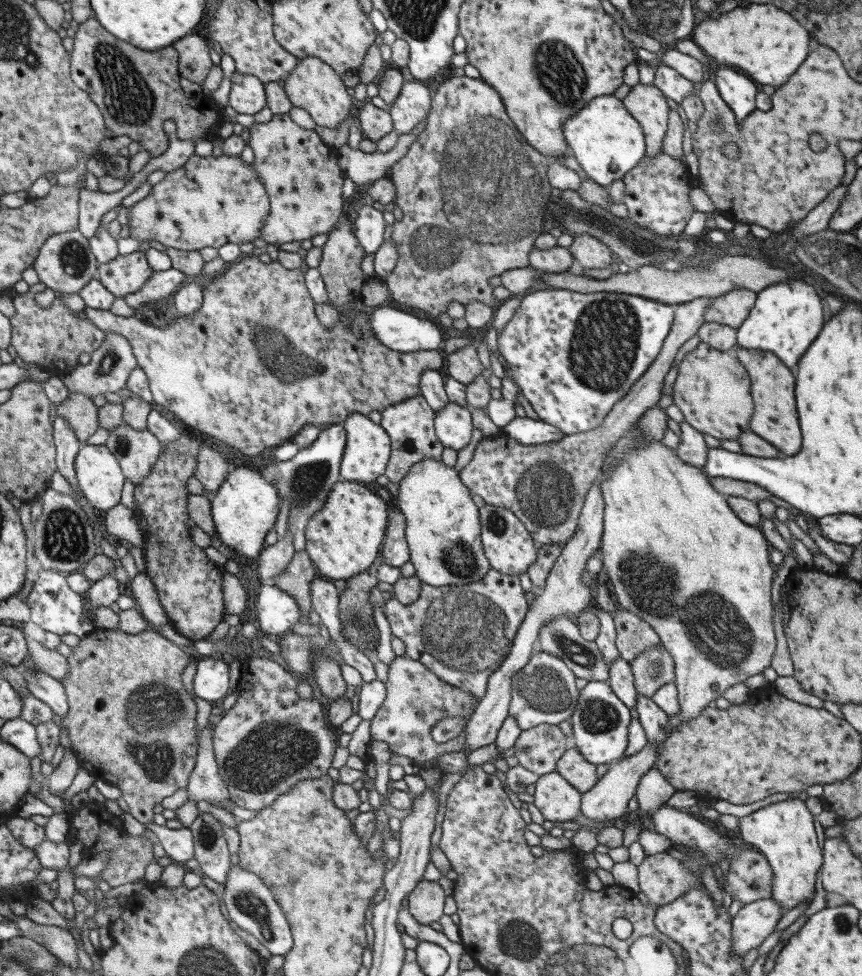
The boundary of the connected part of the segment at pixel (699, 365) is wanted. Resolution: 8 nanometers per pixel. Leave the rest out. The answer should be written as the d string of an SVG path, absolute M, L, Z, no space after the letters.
M701 342L694 348L691 352L688 352L685 357L682 359L679 364L679 370L677 377L675 378L674 387L673 387L673 403L680 408L682 414L684 415L685 421L698 430L698 432L703 432L704 434L710 434L710 436L714 436L714 438L718 438L719 440L737 440L739 436L749 430L750 419L754 414L754 403L753 398L750 391L750 377L745 369L745 366L737 359L737 357L729 351L719 351L714 347L711 347L709 344L705 342Z

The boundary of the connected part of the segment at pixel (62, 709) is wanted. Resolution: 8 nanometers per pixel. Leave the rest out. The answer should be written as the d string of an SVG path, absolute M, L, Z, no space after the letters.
M23 671L30 692L52 708L55 714L65 716L69 711L67 694L61 681L38 671Z

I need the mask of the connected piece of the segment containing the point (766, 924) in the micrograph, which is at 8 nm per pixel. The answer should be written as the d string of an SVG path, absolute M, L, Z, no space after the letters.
M772 898L762 899L745 904L732 919L732 946L735 953L744 956L752 948L758 948L779 924L783 915L783 908Z

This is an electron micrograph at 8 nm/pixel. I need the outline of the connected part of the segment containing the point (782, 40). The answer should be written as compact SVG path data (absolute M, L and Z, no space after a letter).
M771 2L742 4L728 14L711 16L696 26L691 34L692 40L699 45L705 55L710 55L717 67L728 66L743 72L758 85L769 84L774 88L787 82L793 72L806 60L813 49L812 37L809 32L789 12L779 9Z

